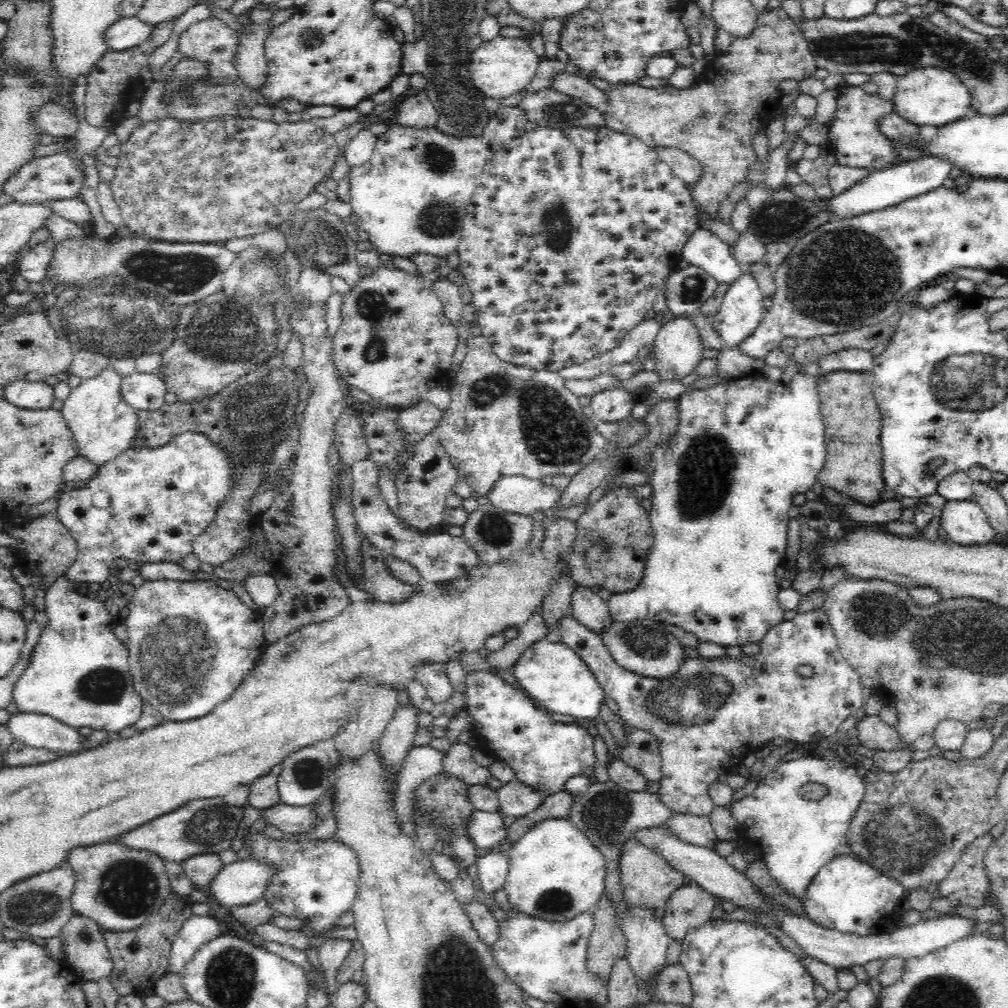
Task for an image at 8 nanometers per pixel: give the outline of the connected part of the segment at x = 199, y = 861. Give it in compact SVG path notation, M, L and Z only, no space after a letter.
M218 853L198 854L182 862L184 876L191 880L193 886L206 891L214 876L222 870Z

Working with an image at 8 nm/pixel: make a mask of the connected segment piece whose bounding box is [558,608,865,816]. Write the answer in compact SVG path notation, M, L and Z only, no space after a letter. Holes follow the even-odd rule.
M821 608L806 614L796 614L793 619L784 619L778 626L770 628L761 640L760 651L756 655L685 657L678 672L668 678L646 678L623 669L616 664L600 636L576 622L571 612L560 620L558 628L562 643L573 648L586 663L603 688L606 698L615 700L619 708L618 716L624 720L624 724L634 730L650 732L659 742L662 780L657 796L672 812L709 816L715 807L709 796L710 786L723 772L735 771L747 754L760 750L764 743L777 736L800 744L817 743L820 739L835 736L840 724L848 716L853 718L865 701L859 674L842 656L833 628ZM802 664L813 668L812 676L798 675L796 668Z

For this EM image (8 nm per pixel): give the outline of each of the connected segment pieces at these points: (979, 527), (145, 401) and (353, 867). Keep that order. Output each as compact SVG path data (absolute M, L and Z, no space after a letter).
M972 500L946 501L940 515L940 526L946 531L947 538L956 544L988 544L997 536L989 517Z
M135 371L122 380L121 397L132 408L138 410L158 410L165 403L166 384L158 374L142 374Z
M246 830L245 844L252 851L250 859L270 864L276 867L276 876L266 888L261 897L268 901L279 915L289 918L298 918L306 927L310 927L318 933L324 933L336 927L336 920L348 912L357 895L358 876L360 874L359 863L356 854L340 840L302 840L301 842L285 842L283 840L269 839L264 833L252 833Z

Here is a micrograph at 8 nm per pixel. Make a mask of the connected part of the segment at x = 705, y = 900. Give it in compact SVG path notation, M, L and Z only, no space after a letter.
M697 882L675 890L667 900L662 923L671 939L681 942L688 930L701 928L711 922L717 897L704 890Z

